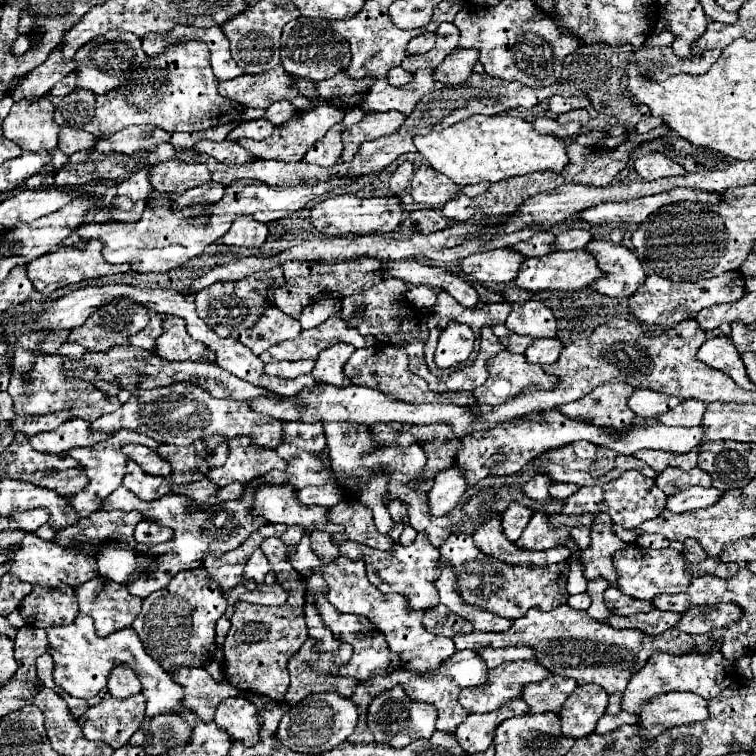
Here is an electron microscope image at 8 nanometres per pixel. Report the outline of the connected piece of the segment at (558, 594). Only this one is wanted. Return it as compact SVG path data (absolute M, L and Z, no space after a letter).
M463 532L449 536L449 540L441 546L441 556L443 556L443 564L449 562L455 568L455 574L459 578L459 590L461 596L465 596L465 602L481 608L489 608L503 618L521 618L533 606L541 610L551 610L559 604L565 604L569 598L567 592L569 562L559 562L549 566L507 564L477 550L473 538Z

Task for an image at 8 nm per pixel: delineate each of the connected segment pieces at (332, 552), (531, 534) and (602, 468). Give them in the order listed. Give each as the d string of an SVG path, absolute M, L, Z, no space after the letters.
M313 532L311 534L311 548L317 556L321 556L323 562L331 562L339 556L339 546L327 532Z
M535 512L517 544L527 550L547 550L553 546L561 546L565 540L569 540L569 532L569 526L551 526L551 514Z
M599 448L599 456L597 456L597 462L593 464L593 470L595 474L605 474L607 470L613 468L613 458L615 458L617 452L611 452L607 448Z

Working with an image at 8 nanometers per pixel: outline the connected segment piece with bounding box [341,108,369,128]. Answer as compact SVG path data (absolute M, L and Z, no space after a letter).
M361 108L349 110L349 112L345 112L345 118L343 118L341 126L343 126L343 128L349 128L349 126L353 126L353 124L361 122L361 120L363 120L367 114L369 114L369 112L365 112L365 110L361 110Z

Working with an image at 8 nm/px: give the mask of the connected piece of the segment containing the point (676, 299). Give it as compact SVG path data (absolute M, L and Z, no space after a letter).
M735 270L735 272L725 272L721 276L709 278L709 280L699 280L699 282L669 282L667 278L661 276L649 276L629 298L629 308L635 314L635 318L647 326L675 326L681 320L695 318L701 308L715 306L721 302L733 302L739 300L745 294L745 278Z

